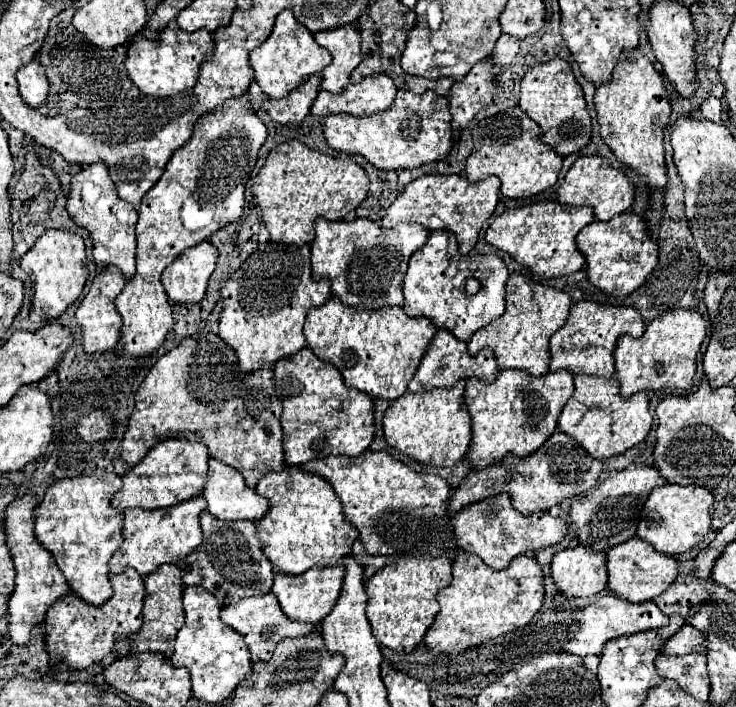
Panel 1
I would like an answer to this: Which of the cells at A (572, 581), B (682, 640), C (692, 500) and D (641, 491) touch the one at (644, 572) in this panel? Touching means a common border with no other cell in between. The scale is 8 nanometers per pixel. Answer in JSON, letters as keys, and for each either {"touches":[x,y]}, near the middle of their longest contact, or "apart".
{"A":{"touches":[607,569]},"B":"apart","C":{"touches":[654,546]},"D":{"touches":[620,543]}}

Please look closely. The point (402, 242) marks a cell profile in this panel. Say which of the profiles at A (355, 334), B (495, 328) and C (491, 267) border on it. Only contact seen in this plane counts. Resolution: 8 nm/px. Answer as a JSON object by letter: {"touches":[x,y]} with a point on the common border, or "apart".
{"A":{"touches":[362,309]},"B":"apart","C":{"touches":[407,268]}}

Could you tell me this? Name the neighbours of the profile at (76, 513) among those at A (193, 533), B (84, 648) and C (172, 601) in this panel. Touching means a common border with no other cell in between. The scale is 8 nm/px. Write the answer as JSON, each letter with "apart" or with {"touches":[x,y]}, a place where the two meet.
{"A":{"touches":[120,545]},"B":{"touches":[93,604]},"C":"apart"}

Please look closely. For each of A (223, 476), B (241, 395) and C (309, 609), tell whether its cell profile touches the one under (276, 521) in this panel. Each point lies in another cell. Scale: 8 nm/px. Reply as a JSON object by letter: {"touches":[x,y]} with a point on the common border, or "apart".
{"A":{"touches":[268,503]},"B":{"touches":[269,472]},"C":{"touches":[307,570]}}

